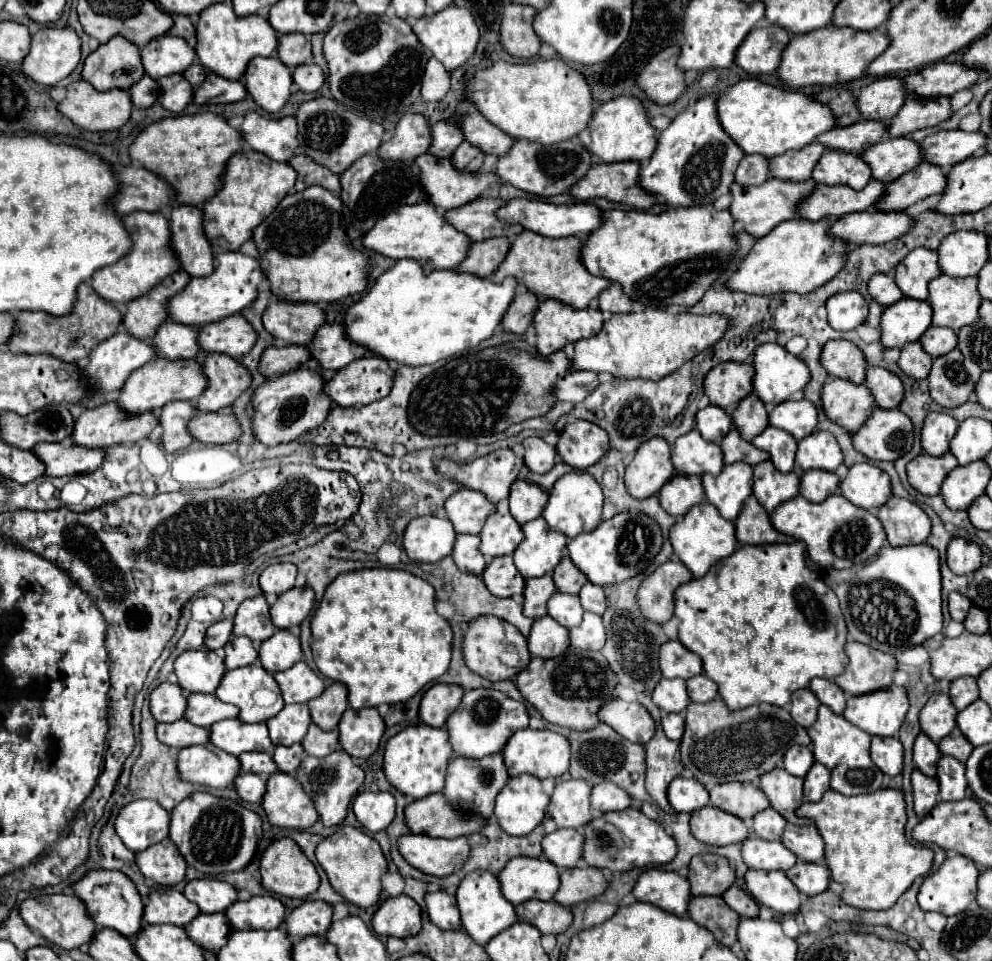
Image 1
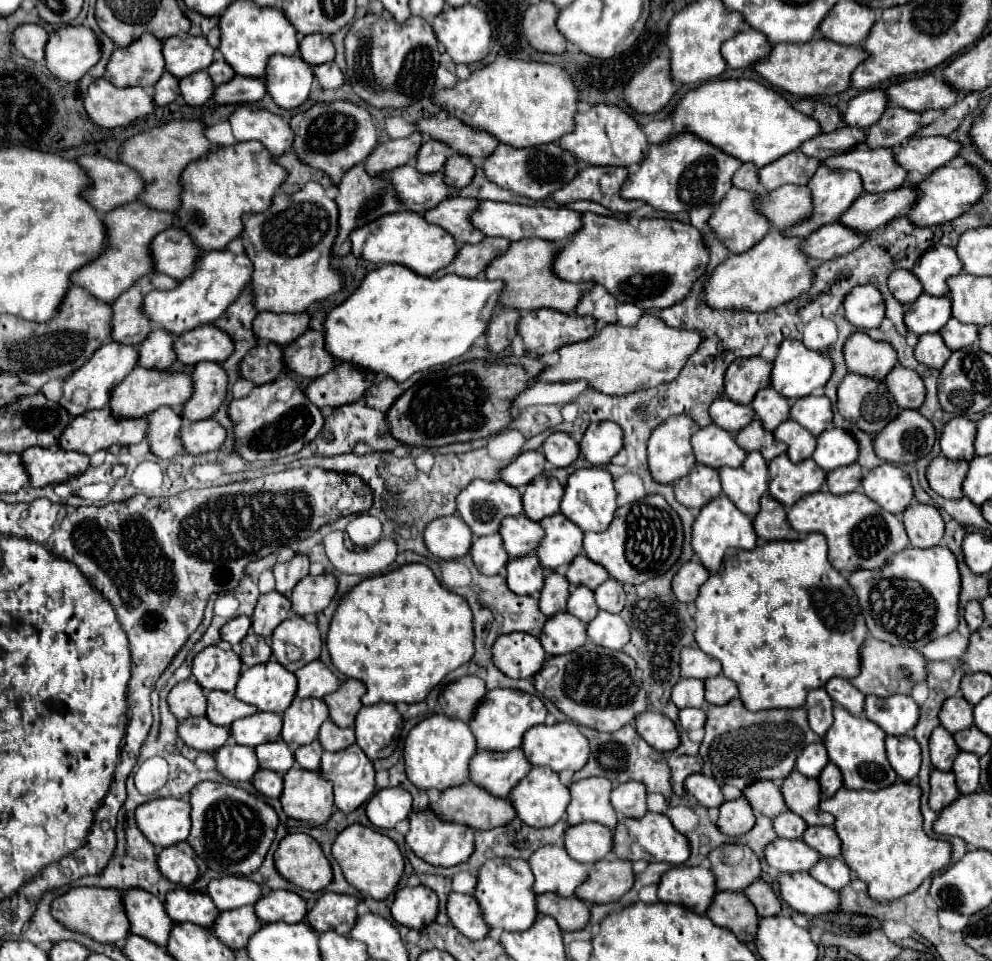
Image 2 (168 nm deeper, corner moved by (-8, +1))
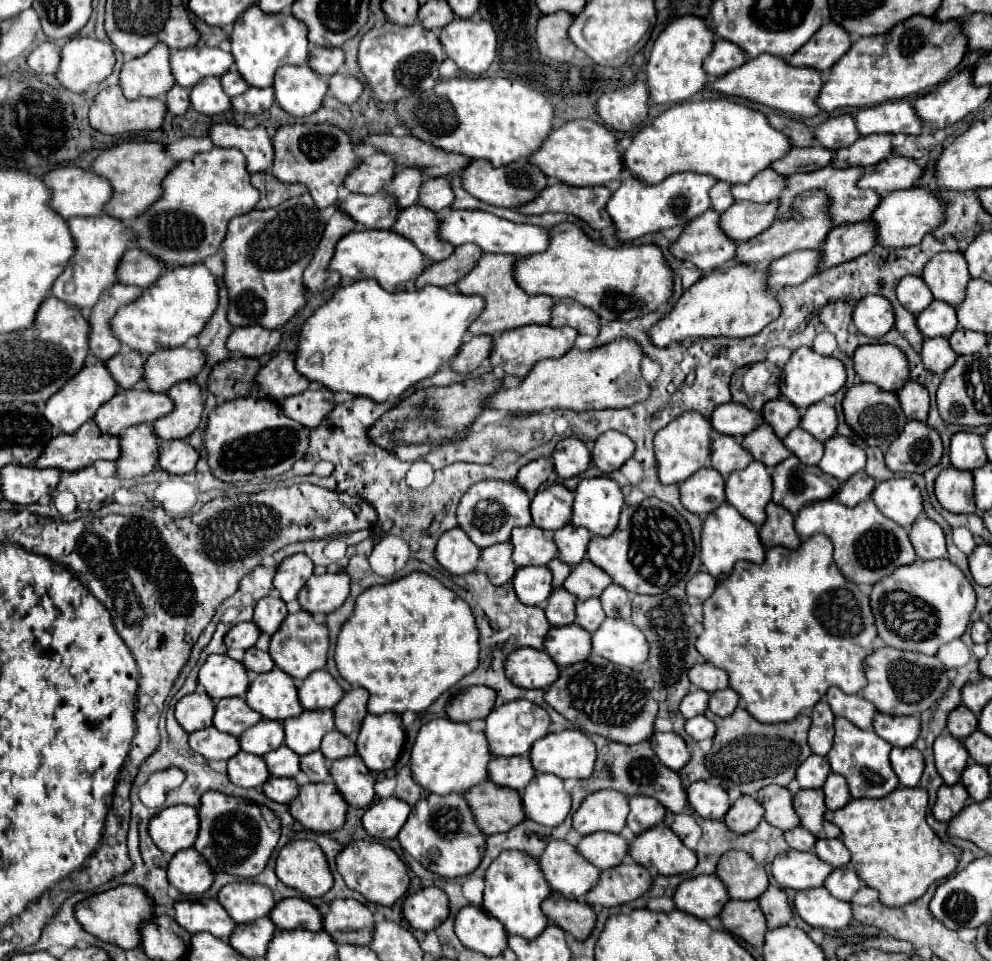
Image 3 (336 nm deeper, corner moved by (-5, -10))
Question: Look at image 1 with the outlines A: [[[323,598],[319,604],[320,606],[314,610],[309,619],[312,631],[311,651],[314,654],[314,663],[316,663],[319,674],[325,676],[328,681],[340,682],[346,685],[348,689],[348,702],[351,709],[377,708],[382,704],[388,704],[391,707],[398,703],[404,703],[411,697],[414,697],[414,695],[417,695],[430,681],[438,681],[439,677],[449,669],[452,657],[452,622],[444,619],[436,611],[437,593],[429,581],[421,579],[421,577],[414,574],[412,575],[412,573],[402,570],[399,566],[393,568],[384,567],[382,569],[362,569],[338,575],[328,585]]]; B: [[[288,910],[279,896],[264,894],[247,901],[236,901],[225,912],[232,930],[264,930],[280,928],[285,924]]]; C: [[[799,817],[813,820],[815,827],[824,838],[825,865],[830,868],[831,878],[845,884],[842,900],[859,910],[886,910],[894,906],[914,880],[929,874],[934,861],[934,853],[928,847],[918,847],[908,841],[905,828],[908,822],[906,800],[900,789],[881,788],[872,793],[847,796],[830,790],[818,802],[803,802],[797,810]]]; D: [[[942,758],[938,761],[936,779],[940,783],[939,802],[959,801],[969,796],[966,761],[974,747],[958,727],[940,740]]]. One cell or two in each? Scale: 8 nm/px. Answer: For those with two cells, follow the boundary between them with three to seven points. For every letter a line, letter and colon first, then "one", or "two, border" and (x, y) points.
A: one
B: one
C: one
D: two, border (943, 755), (951, 755), (965, 764)

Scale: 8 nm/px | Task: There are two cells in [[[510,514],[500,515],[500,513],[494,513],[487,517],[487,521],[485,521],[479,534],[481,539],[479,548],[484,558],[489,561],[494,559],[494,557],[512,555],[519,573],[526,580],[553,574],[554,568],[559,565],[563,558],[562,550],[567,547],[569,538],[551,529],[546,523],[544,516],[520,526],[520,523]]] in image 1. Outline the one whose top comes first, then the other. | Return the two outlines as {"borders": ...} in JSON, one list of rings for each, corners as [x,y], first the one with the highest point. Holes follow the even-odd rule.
{"borders":[[[[494,513],[488,516],[481,529],[479,548],[488,561],[494,557],[513,555],[518,545],[524,540],[522,526],[510,514]]],[[[544,516],[521,526],[525,537],[512,555],[519,573],[526,580],[553,574],[569,538],[551,529]]]]}

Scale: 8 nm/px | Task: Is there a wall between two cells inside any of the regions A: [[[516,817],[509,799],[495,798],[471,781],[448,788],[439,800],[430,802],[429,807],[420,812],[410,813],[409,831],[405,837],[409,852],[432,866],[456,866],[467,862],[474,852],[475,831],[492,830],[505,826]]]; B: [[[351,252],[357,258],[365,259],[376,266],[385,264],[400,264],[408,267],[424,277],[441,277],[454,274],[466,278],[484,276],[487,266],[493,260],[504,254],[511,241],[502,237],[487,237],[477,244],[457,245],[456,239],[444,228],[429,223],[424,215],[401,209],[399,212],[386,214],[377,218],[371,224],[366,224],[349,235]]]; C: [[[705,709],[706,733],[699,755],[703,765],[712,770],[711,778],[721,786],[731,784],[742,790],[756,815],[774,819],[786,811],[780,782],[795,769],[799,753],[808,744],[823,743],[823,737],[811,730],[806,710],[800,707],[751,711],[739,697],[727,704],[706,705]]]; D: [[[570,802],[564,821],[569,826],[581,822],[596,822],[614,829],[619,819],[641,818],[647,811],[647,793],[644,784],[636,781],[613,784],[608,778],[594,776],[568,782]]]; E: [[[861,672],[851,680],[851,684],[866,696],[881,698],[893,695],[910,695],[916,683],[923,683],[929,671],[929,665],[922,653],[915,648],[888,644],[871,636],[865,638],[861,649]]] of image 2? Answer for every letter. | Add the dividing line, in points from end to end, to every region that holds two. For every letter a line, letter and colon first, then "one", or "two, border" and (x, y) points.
A: two, border (428, 809), (431, 809), (443, 821), (461, 823), (474, 831)
B: two, border (460, 246), (453, 259), (442, 269), (437, 270), (431, 275)
C: two, border (779, 782), (771, 779), (756, 779), (741, 789)
D: two, border (614, 785), (610, 790), (609, 800), (619, 818)
E: one

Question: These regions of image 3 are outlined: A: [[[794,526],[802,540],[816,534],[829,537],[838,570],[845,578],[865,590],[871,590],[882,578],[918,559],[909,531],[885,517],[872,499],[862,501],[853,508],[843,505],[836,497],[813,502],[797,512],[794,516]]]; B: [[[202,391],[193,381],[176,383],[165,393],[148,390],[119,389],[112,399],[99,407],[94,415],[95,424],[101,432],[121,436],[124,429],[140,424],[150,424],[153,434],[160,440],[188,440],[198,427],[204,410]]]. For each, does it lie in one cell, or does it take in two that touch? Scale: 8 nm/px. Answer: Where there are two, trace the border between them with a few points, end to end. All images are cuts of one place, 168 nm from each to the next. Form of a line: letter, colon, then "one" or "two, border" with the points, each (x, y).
A: one
B: two, border (165, 394), (172, 403), (172, 408), (150, 424)

